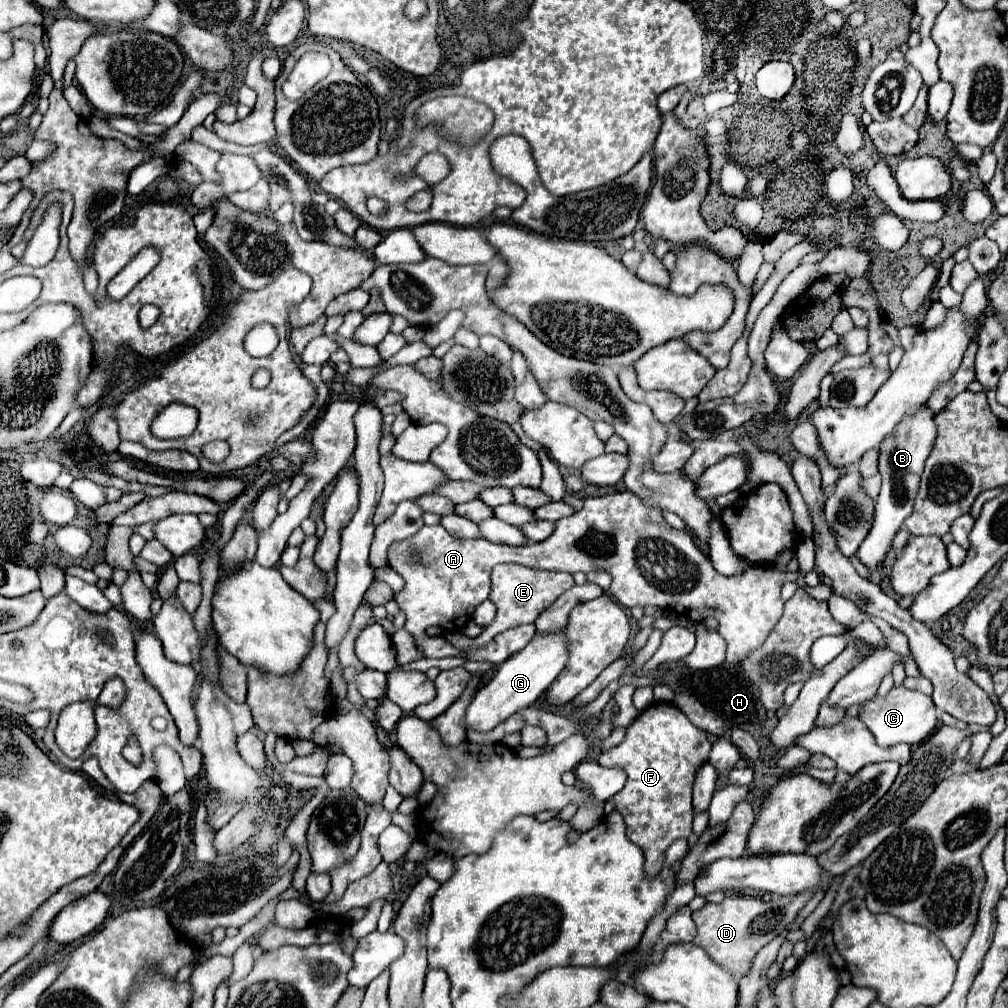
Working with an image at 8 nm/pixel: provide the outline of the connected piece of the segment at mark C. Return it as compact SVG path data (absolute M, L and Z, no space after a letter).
M894 685L886 697L872 697L860 709L860 721L872 731L876 743L880 747L890 747L896 743L918 745L922 739L930 737L938 727L938 709L932 703L932 697L922 695L920 691L910 691L904 685Z

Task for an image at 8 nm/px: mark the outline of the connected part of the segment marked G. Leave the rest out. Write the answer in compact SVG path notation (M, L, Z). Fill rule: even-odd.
M562 631L550 633L550 635L536 635L520 653L512 655L496 669L488 685L480 687L474 693L470 705L466 707L464 727L480 731L480 733L488 733L496 725L504 723L510 715L518 713L524 707L530 707L558 677L558 673L566 665L566 659L568 659L566 637Z

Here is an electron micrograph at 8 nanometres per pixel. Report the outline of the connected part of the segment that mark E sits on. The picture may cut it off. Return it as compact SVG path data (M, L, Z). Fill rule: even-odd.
M504 563L504 565L496 565L492 569L492 593L490 593L490 601L496 605L498 613L496 619L474 639L460 635L460 633L444 633L444 637L460 651L468 651L472 647L484 647L488 645L488 641L492 637L496 637L498 633L518 627L518 625L526 625L526 623L534 623L536 617L548 609L564 591L568 591L570 587L574 587L574 579L570 573L556 573L556 571L542 571L542 569L530 569L524 565L514 565L514 563Z

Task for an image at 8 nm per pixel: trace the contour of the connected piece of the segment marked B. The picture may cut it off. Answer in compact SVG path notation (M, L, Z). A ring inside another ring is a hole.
M922 407L914 417L908 415L906 419L902 419L894 437L886 439L886 443L882 443L882 447L880 447L882 491L880 491L878 501L876 501L876 519L874 519L874 525L868 533L868 537L864 539L864 543L860 545L860 549L856 553L856 557L868 569L874 569L884 561L886 553L892 547L894 535L900 531L904 519L912 513L914 499L916 499L916 493L920 487L920 475L924 469L926 455L930 453L930 447L934 443L934 435L936 435L934 415L930 415L928 407Z

